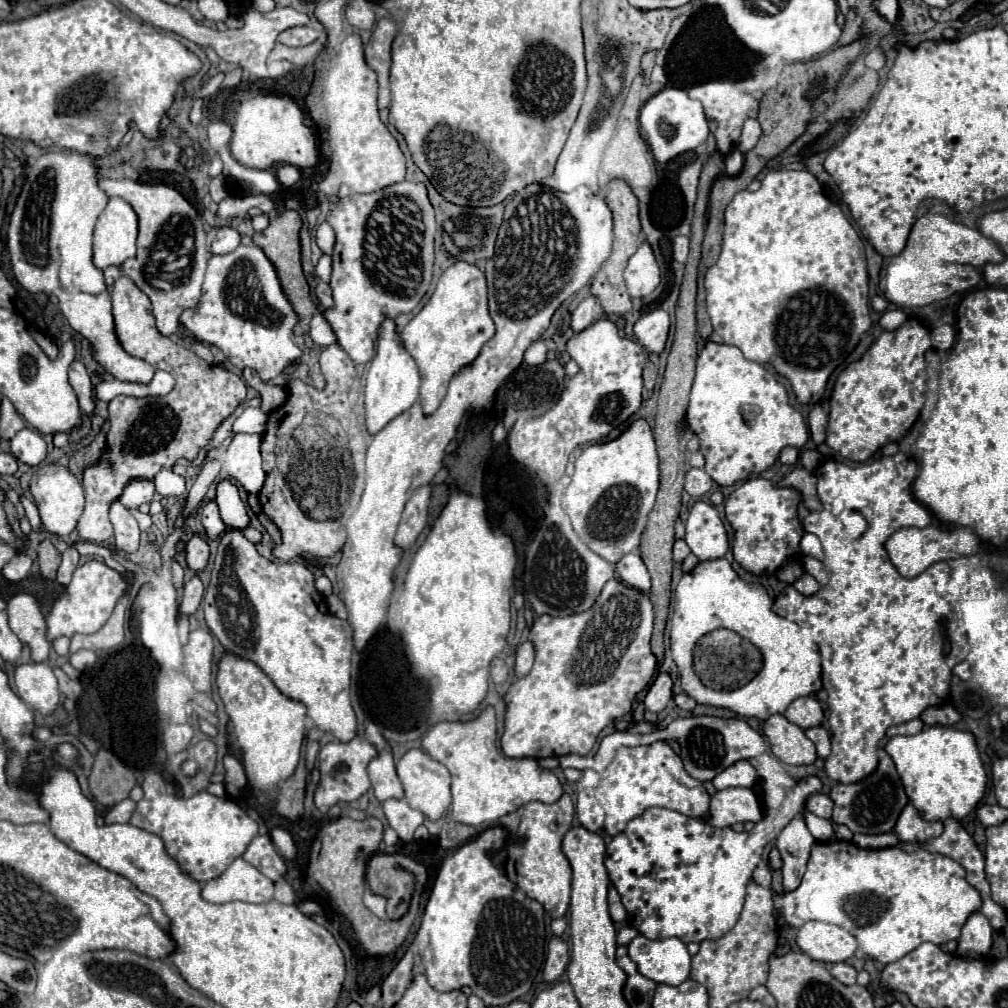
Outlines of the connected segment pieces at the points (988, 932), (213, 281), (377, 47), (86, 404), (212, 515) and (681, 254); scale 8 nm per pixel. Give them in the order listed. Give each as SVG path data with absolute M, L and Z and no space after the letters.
M974 911L962 927L962 935L958 939L958 955L962 959L984 957L992 947L992 935L994 929L990 921L980 911Z
M238 245L228 255L210 257L206 279L202 285L202 299L194 309L188 309L180 315L180 323L184 323L184 327L198 341L216 345L234 367L254 369L262 381L270 381L278 377L288 365L292 365L302 355L302 349L294 343L294 335L292 335L292 329L298 323L298 317L282 291L274 265L268 261L264 251L256 245L250 245L250 247Z
M380 19L372 31L370 41L364 45L366 65L378 75L378 109L386 109L390 105L390 49L392 39L396 35L396 25L390 19Z
M72 361L70 369L68 369L68 379L70 379L70 385L80 401L80 409L84 413L90 413L94 409L94 395L92 395L92 381L90 381L90 375L84 367L82 361Z
M210 501L202 509L200 519L202 519L202 527L206 531L206 539L220 539L228 531L228 525L222 521L220 511L218 511L218 507L216 507L214 501Z
M676 237L672 241L672 257L678 263L686 263L686 257L688 257L688 237Z

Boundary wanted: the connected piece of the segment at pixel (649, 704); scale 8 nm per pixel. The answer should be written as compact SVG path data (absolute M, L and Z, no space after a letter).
M660 673L644 697L644 707L652 713L658 713L666 709L670 699L672 699L672 679L668 673Z

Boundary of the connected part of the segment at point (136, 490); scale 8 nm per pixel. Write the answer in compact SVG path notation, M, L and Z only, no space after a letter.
M138 479L136 483L130 483L124 489L124 495L120 497L120 503L128 509L138 509L144 503L150 503L154 495L154 483L148 479Z

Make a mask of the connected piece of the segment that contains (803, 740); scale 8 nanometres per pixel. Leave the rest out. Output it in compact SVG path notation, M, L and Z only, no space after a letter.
M772 715L764 723L764 733L770 741L772 753L790 765L812 765L818 755L814 743L804 735L800 727L784 719L784 715Z

